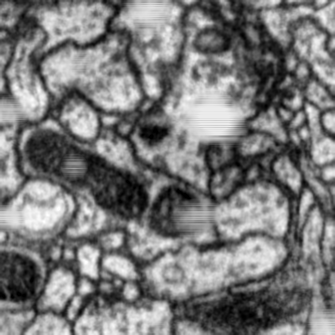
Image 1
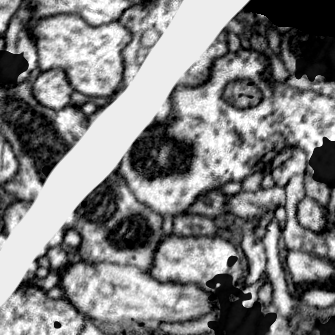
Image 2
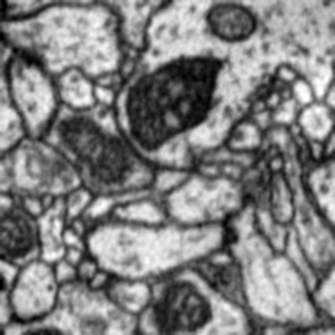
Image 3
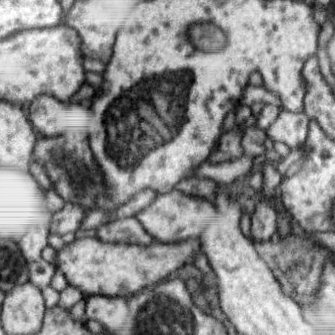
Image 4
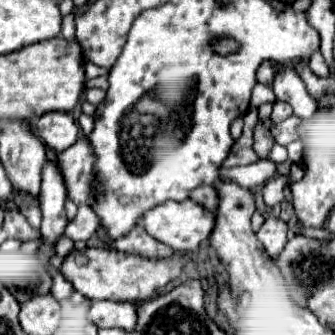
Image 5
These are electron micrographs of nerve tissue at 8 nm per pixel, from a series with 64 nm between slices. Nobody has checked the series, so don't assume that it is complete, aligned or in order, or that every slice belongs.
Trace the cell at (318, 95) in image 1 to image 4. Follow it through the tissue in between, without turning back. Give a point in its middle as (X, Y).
(321, 104)

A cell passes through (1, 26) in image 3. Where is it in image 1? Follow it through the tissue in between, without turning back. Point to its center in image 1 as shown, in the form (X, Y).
(103, 73)

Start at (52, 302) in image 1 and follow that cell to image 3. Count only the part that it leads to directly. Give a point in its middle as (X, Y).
(52, 222)

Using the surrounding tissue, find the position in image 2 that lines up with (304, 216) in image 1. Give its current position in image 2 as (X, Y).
(257, 290)

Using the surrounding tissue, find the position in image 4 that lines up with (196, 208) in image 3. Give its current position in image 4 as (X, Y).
(176, 223)

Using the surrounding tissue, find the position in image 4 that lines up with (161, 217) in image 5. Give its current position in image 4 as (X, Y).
(148, 210)

